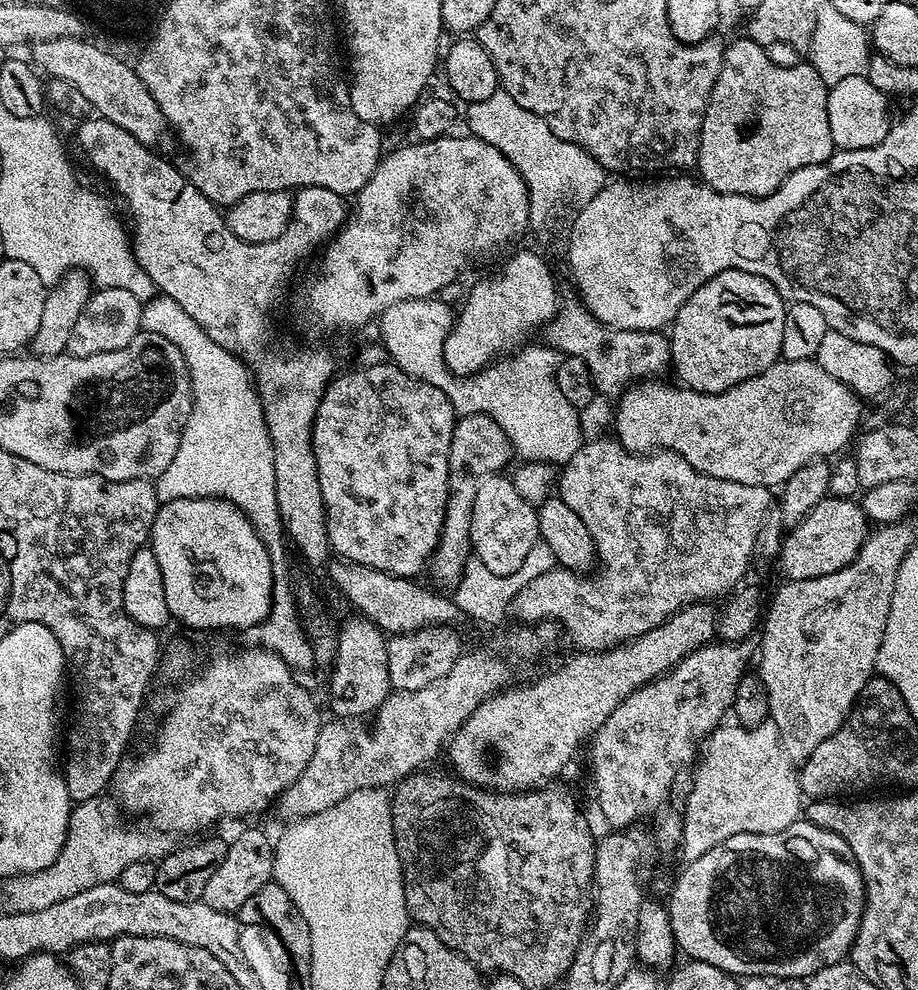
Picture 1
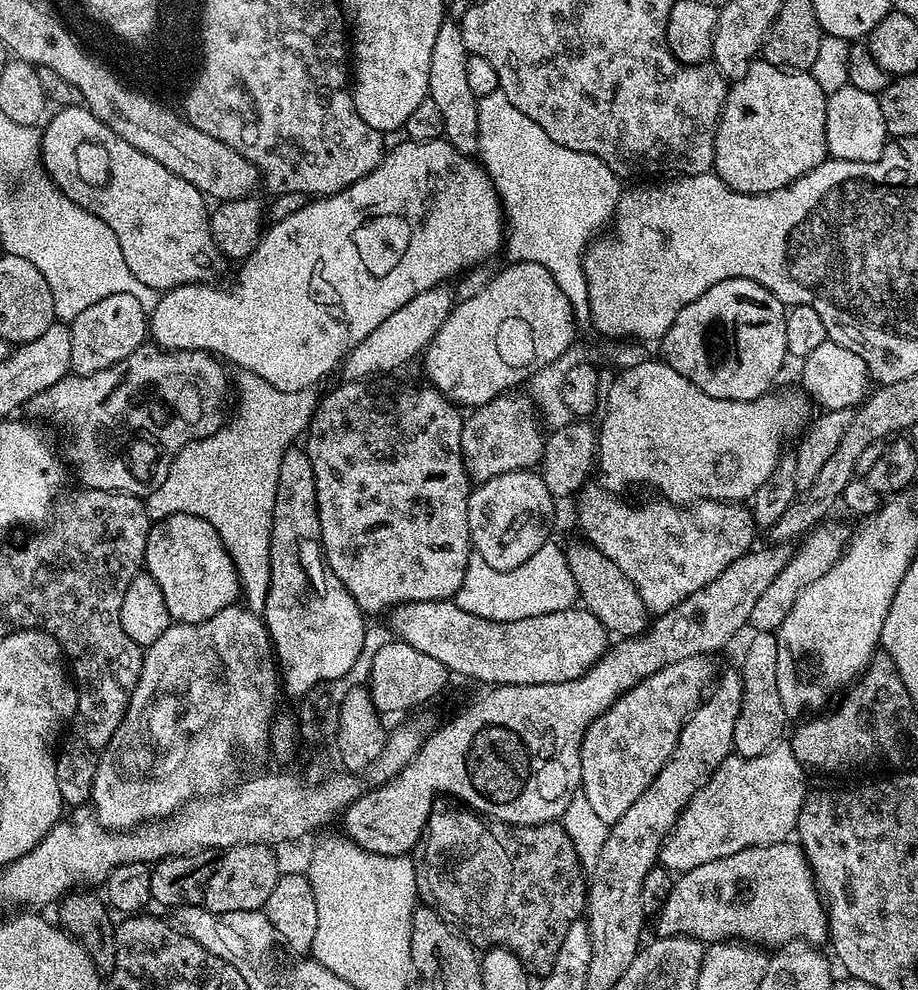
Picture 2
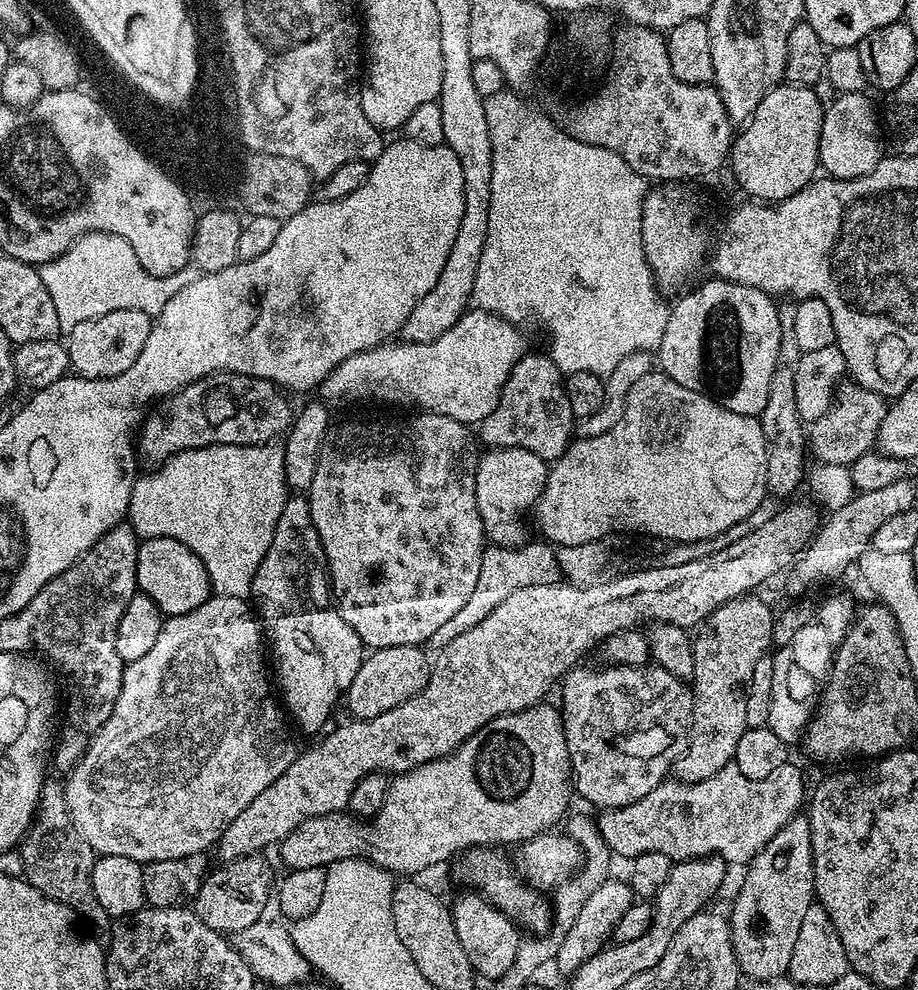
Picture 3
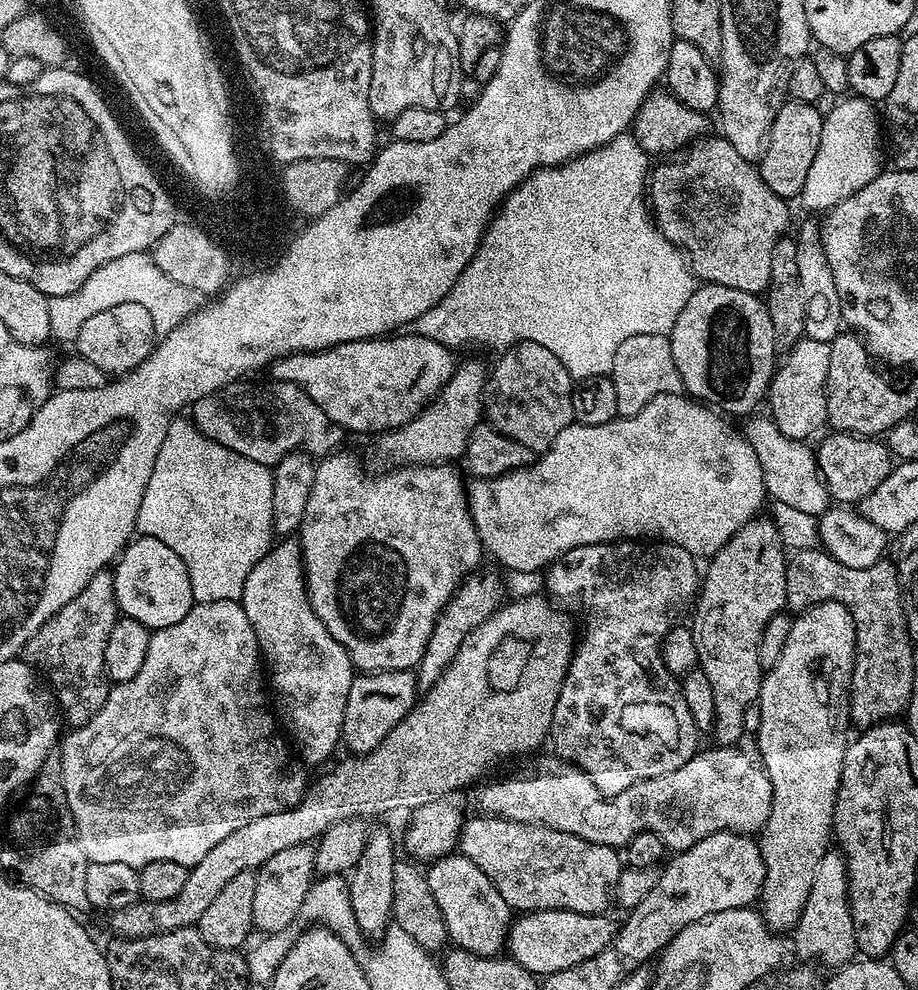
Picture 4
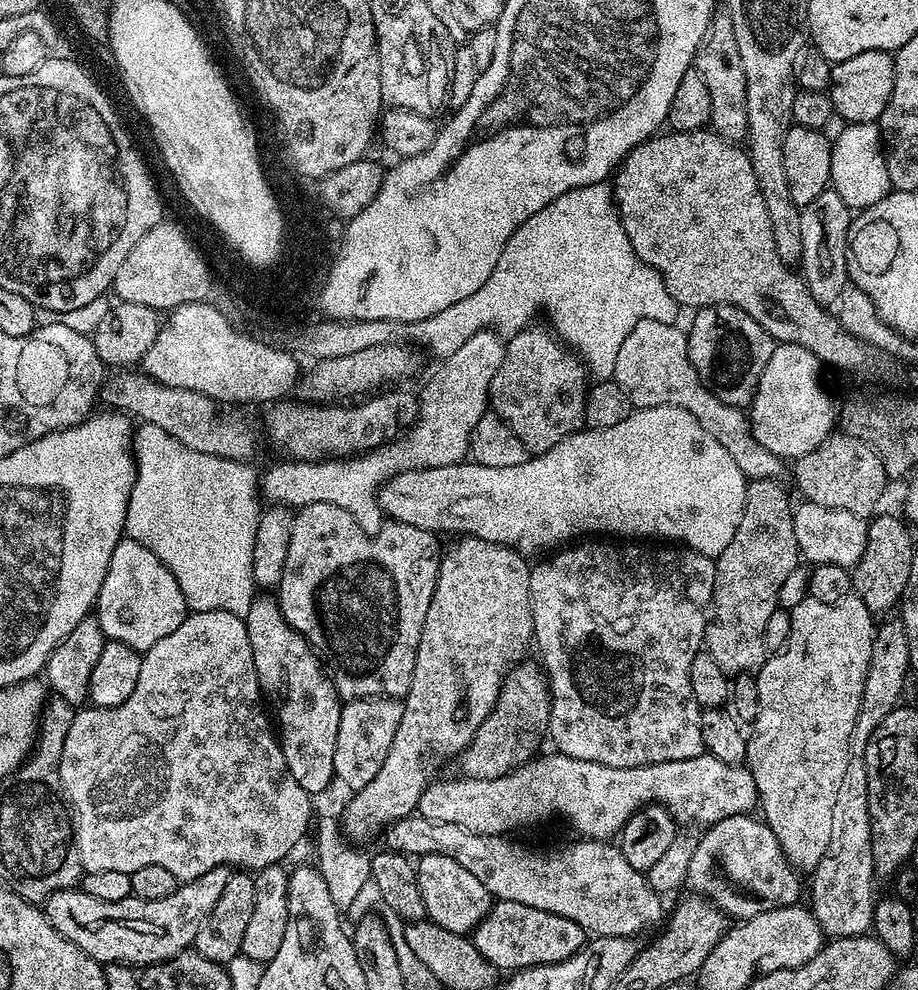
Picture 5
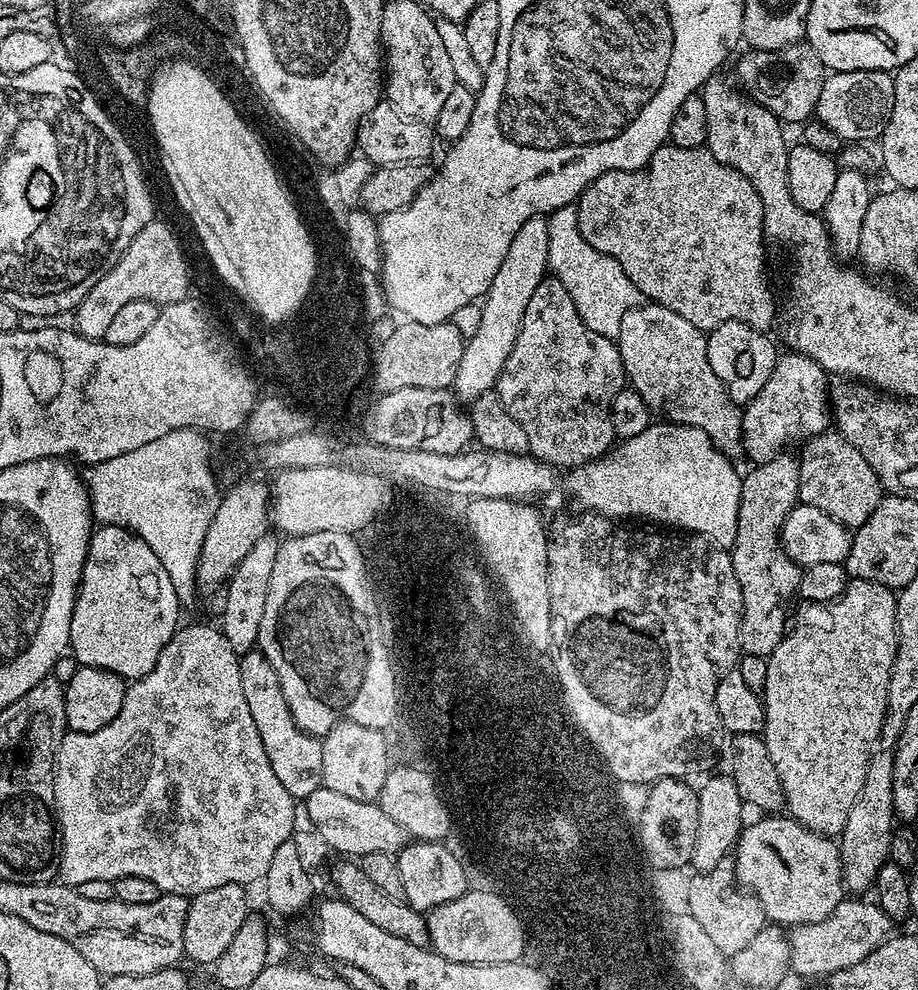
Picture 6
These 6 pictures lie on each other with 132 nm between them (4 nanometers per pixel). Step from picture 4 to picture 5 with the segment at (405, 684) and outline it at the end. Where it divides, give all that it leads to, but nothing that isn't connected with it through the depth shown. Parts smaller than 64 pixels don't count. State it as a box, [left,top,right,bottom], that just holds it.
[334,696,403,789]

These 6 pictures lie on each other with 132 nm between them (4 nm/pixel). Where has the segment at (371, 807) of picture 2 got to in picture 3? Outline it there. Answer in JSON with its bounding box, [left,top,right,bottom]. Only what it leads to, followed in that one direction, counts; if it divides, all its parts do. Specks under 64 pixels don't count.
[278,702,574,878]

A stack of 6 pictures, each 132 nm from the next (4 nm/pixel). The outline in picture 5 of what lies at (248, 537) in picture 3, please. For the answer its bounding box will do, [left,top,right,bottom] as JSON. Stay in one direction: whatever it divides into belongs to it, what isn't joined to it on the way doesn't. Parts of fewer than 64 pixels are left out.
[124,423,262,617]

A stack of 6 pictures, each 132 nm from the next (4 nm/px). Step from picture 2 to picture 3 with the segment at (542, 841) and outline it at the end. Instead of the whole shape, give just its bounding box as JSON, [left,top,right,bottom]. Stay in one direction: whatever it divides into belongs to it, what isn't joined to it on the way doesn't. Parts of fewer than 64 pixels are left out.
[455,846,552,934]

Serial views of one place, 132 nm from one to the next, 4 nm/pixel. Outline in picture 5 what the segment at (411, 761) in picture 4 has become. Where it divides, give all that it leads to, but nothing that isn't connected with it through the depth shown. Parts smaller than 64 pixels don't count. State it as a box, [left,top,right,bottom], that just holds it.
[42,662,552,966]

